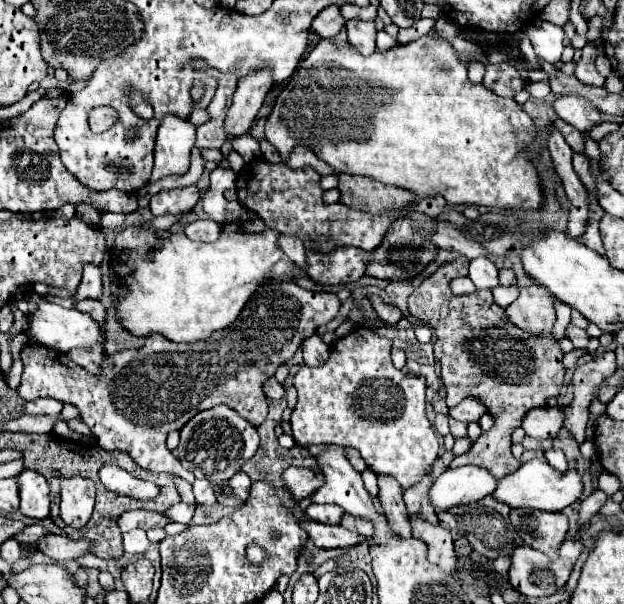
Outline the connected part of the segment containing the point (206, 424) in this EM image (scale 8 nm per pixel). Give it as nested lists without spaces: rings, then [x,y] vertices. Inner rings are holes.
[[[220,404],[210,410],[196,414],[182,430],[180,430],[180,444],[176,448],[176,456],[180,464],[190,470],[196,478],[206,478],[214,484],[232,478],[246,460],[250,460],[260,446],[260,436],[256,428],[240,418],[232,408]]]

